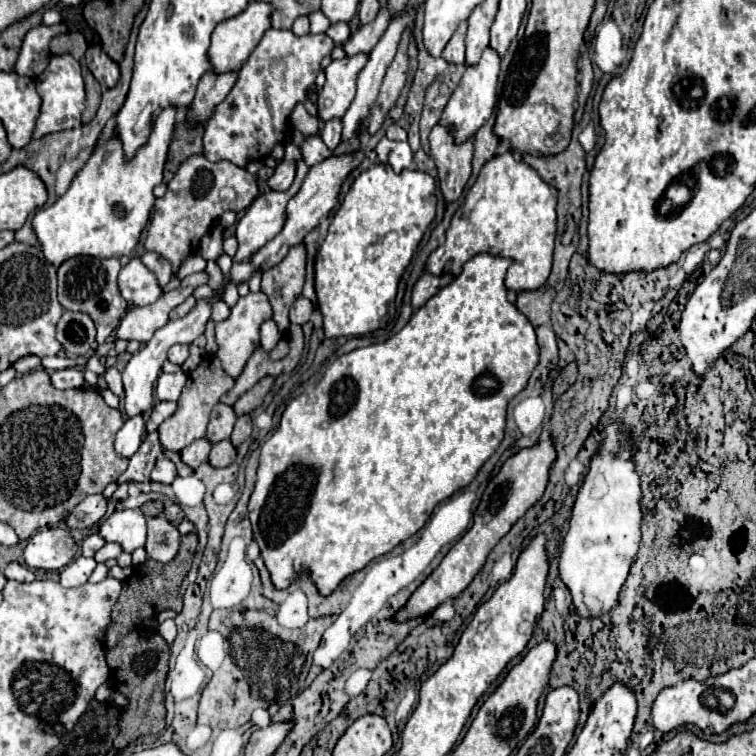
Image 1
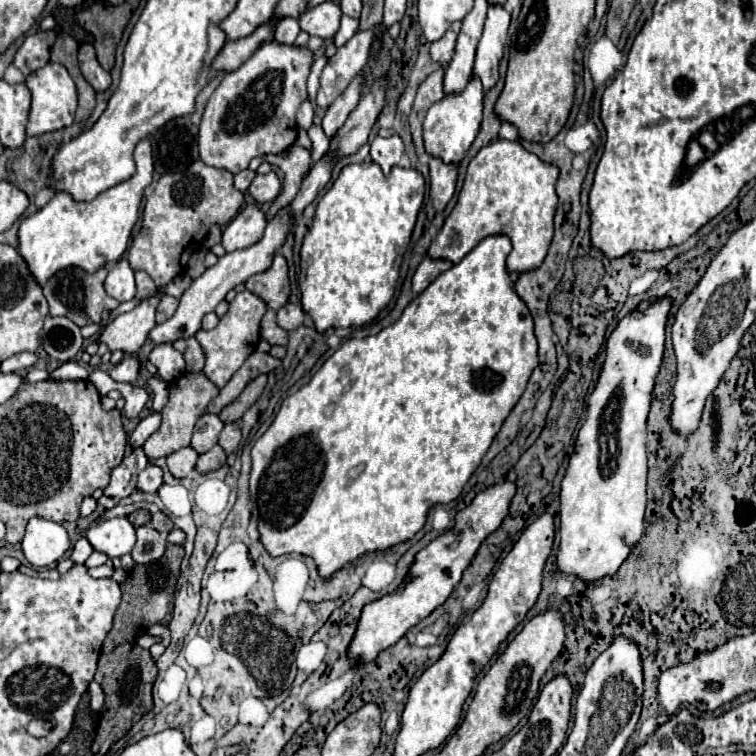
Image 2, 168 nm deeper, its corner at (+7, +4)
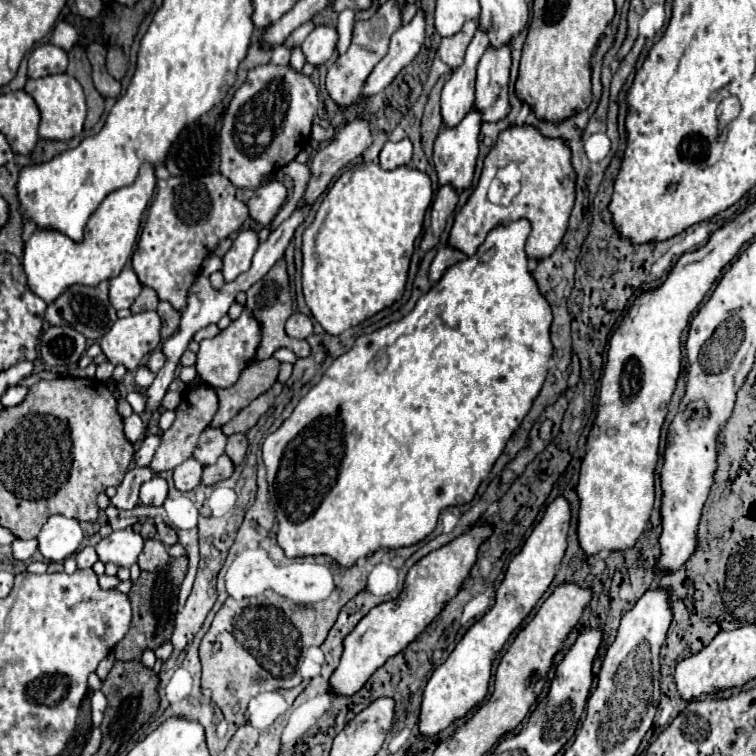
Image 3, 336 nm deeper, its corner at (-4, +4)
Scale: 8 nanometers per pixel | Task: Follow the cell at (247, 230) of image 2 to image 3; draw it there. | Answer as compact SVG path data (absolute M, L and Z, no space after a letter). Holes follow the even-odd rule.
M246 228L234 238L232 248L224 256L222 274L224 274L226 282L232 282L238 274L242 274L250 268L252 256L258 250L258 246L260 246L260 240L258 240L258 232L254 228Z

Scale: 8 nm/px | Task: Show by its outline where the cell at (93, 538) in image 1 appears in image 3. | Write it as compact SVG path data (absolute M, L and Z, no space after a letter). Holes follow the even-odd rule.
M86 546L84 550L80 550L76 556L76 562L78 562L78 568L92 568L98 562L98 554L94 546Z

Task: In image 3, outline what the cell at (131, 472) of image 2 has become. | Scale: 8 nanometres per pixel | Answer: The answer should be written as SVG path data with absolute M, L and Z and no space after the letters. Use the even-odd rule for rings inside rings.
M136 466L126 472L122 484L116 488L116 496L110 500L116 508L120 510L132 510L138 504L138 490L140 486L152 478L152 468L150 466Z

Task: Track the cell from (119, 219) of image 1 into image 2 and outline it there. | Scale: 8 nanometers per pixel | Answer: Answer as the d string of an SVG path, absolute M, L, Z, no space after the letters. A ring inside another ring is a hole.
M145 138L135 146L135 164L137 172L133 178L101 192L91 202L75 202L69 194L59 192L51 198L51 202L25 218L19 226L19 252L21 258L29 264L29 272L37 284L45 284L53 274L65 268L81 268L89 274L97 272L101 266L115 264L129 246L131 230L137 222L143 190L151 184L153 176L153 156L151 156L151 140Z

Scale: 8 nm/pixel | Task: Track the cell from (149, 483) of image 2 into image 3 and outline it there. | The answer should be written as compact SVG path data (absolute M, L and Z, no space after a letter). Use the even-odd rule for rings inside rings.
M154 474L140 488L140 504L160 506L160 504L164 504L166 496L168 496L168 482L160 474Z

